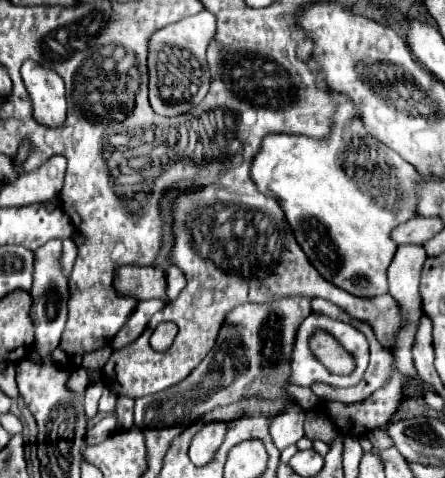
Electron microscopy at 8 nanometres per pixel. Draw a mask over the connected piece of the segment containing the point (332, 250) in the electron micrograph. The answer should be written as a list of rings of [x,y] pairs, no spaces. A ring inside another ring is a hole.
[[[351,102],[337,104],[327,138],[267,134],[251,162],[249,176],[261,194],[271,194],[279,200],[297,244],[325,280],[353,296],[381,296],[387,292],[385,270],[395,252],[395,244],[389,234],[397,224],[413,216],[417,204],[415,184],[419,174],[409,162],[403,162],[399,154],[365,132]]]

